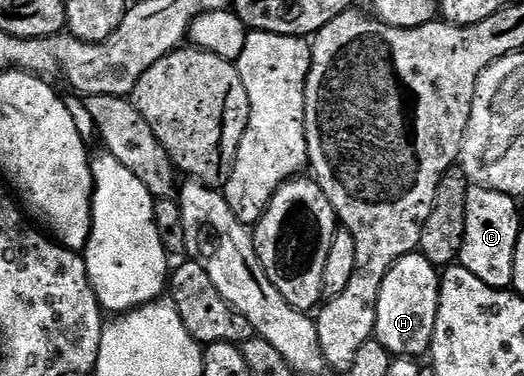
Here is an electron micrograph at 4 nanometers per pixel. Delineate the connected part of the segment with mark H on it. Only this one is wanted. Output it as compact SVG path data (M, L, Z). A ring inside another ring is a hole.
M405 254L392 264L384 284L380 288L380 300L376 300L376 328L374 338L388 348L392 356L421 359L432 344L432 332L436 328L436 312L440 304L442 279L439 267L433 266L421 254Z

